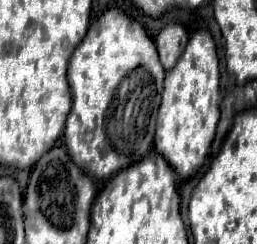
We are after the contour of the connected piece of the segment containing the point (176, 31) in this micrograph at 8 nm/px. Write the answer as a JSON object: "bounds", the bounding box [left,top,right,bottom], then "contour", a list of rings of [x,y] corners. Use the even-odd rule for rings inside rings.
{"bounds":[155,23,189,71],"contour":[[[169,23],[155,37],[155,45],[157,45],[157,51],[159,51],[159,59],[161,59],[163,67],[165,67],[165,71],[171,71],[175,67],[175,63],[183,55],[183,49],[187,45],[187,39],[189,39],[189,33],[179,23]]]}

